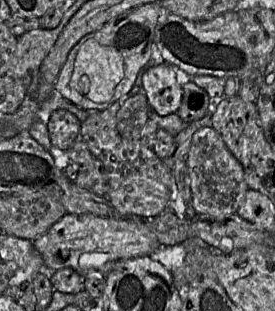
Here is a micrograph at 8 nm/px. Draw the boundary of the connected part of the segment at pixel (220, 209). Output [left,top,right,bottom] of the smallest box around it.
[186,127,249,217]

